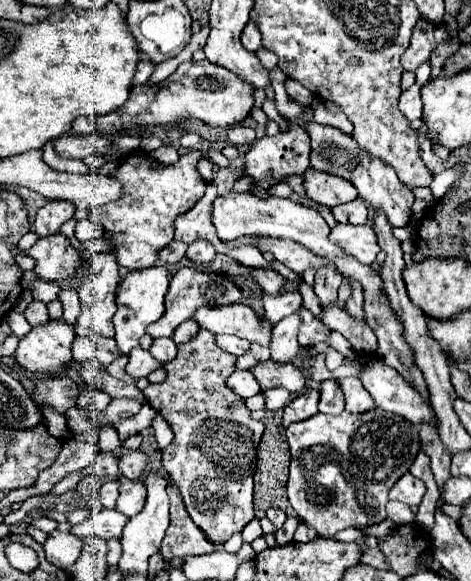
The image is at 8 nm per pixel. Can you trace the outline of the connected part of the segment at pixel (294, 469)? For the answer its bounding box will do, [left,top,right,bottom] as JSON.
[286,408,420,538]

